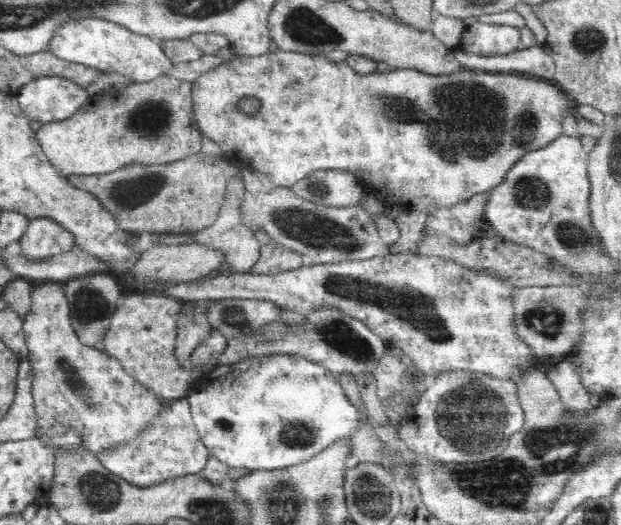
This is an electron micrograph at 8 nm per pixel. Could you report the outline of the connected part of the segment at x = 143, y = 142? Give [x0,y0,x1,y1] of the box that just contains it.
[35,74,202,175]

